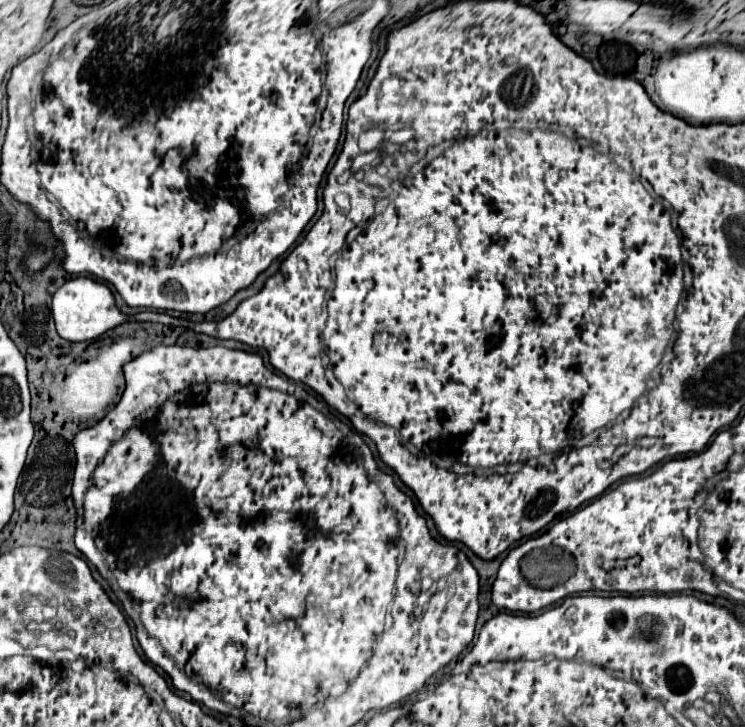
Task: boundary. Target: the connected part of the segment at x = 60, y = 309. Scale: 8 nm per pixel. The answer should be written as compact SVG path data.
M77 277L67 281L55 295L53 295L53 319L57 325L57 333L73 343L89 341L99 335L103 335L109 329L115 329L117 325L133 321L133 316L119 313L115 307L115 299L105 283L97 283L89 277Z

